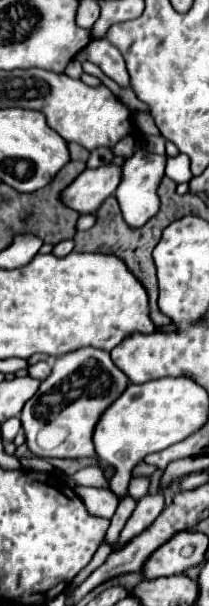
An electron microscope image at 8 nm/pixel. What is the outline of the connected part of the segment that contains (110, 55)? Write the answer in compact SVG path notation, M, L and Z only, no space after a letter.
M105 38L93 40L87 46L87 58L101 68L105 76L109 76L113 82L117 82L121 88L129 84L129 74L125 74L125 62L121 58L121 52L107 42Z

